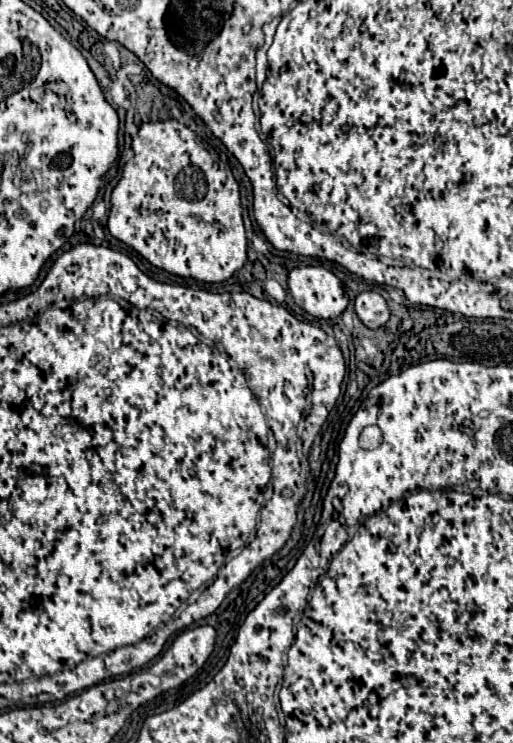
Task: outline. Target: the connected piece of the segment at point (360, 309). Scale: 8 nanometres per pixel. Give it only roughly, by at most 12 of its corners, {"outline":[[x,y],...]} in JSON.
{"outline":[[376,291],[356,297],[356,315],[370,329],[390,319],[386,299]]}

